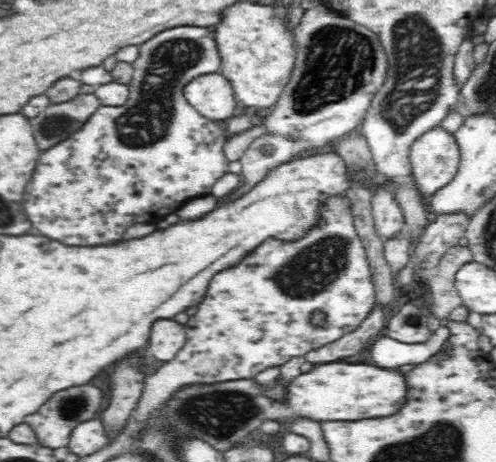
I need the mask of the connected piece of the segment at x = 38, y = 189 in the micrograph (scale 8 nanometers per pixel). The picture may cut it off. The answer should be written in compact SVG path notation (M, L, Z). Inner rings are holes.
M171 28L161 32L159 36L153 36L153 40L149 40L147 44L141 44L141 52L132 63L133 75L132 80L127 84L129 96L123 105L99 105L94 112L86 118L85 122L77 128L67 138L57 142L52 148L41 151L38 157L37 167L32 175L32 180L25 187L23 193L22 207L31 221L34 233L46 236L52 240L59 240L63 244L101 244L101 242L109 242L109 240L119 240L123 236L123 232L131 226L129 222L129 214L133 214L135 208L143 206L143 200L179 200L177 206L183 204L183 200L195 198L195 196L203 196L203 194L211 195L211 186L225 174L229 173L229 160L224 153L224 145L227 142L225 134L225 125L205 119L188 104L188 100L184 95L185 85L193 80L196 76L203 74L219 73L221 68L221 57L217 46L215 46L214 32L209 32L207 28Z

